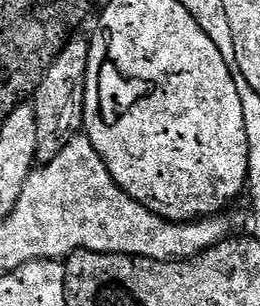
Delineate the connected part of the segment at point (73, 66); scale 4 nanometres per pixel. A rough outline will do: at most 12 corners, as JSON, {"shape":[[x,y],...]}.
{"shape":[[88,36],[70,37],[31,104],[37,161],[82,128]]}

